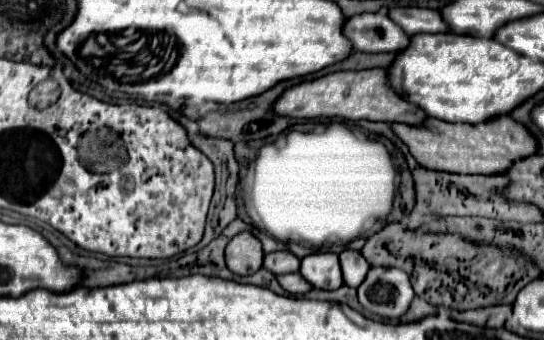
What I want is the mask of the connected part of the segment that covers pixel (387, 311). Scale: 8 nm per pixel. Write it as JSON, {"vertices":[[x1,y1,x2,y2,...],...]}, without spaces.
{"vertices":[[371,267,367,279,357,291,359,303,383,319,399,319,415,299,409,277,401,269]]}

